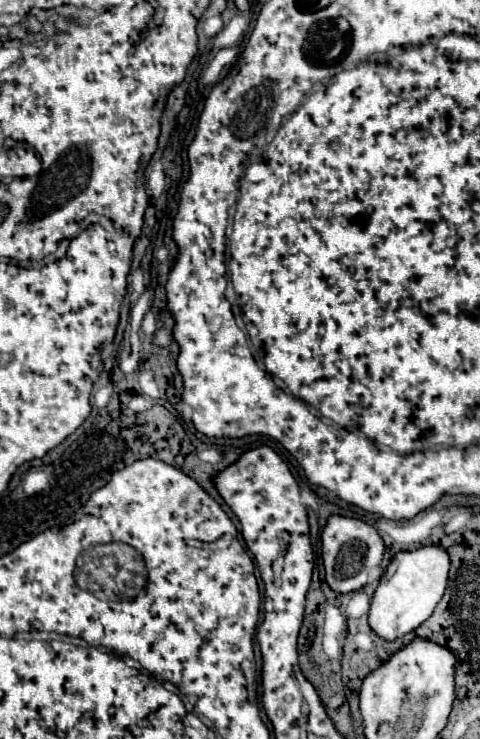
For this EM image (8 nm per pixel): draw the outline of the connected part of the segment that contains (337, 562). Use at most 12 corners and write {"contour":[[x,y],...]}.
{"contour":[[332,515],[322,531],[326,583],[360,591],[384,541],[360,519]]}

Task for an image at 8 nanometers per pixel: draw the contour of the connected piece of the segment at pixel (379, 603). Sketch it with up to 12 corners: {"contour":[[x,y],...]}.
{"contour":[[440,547],[398,553],[372,597],[370,629],[394,641],[442,599]]}

